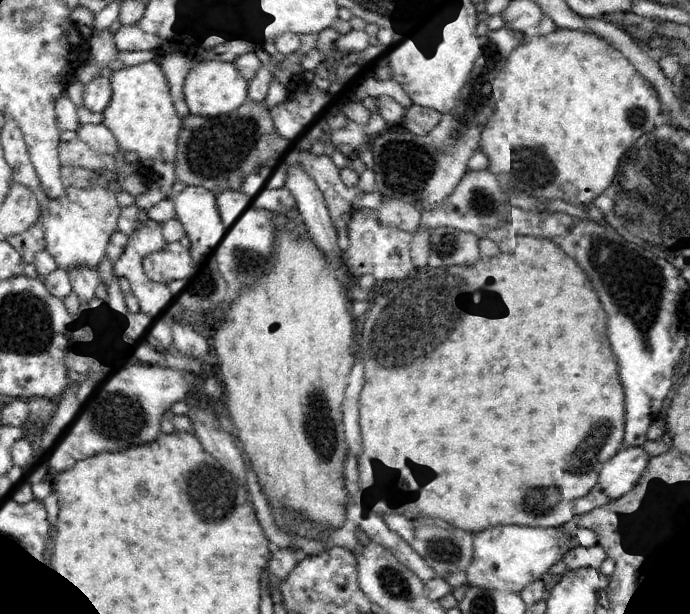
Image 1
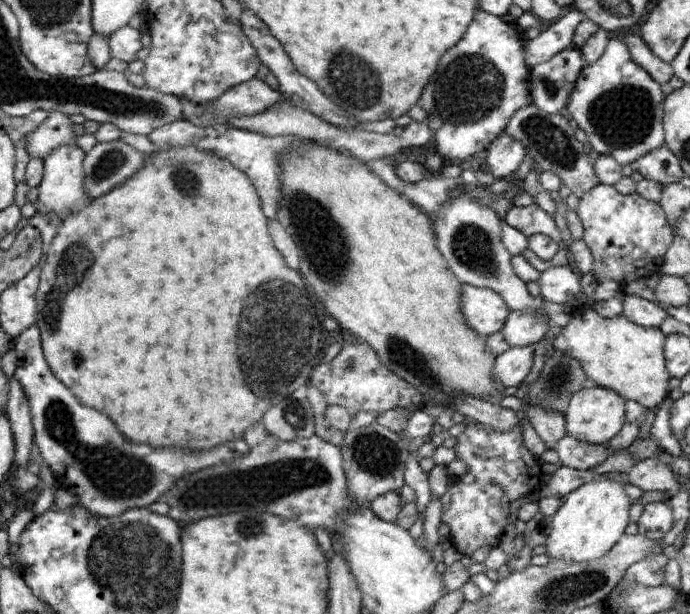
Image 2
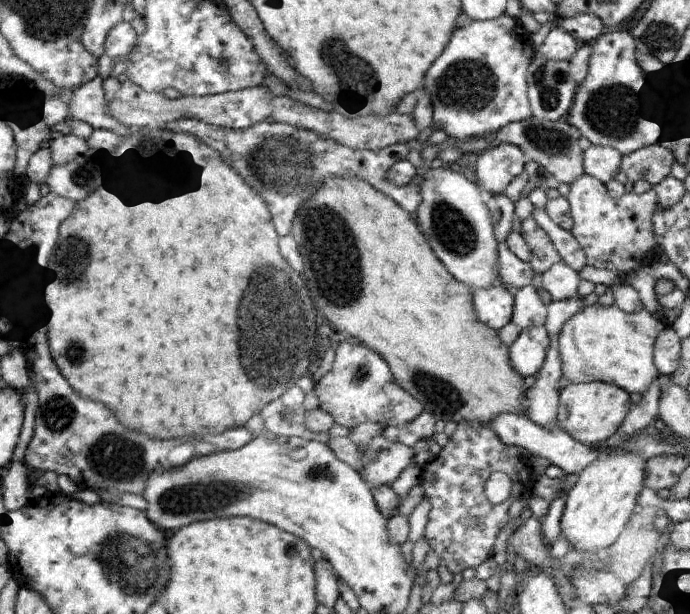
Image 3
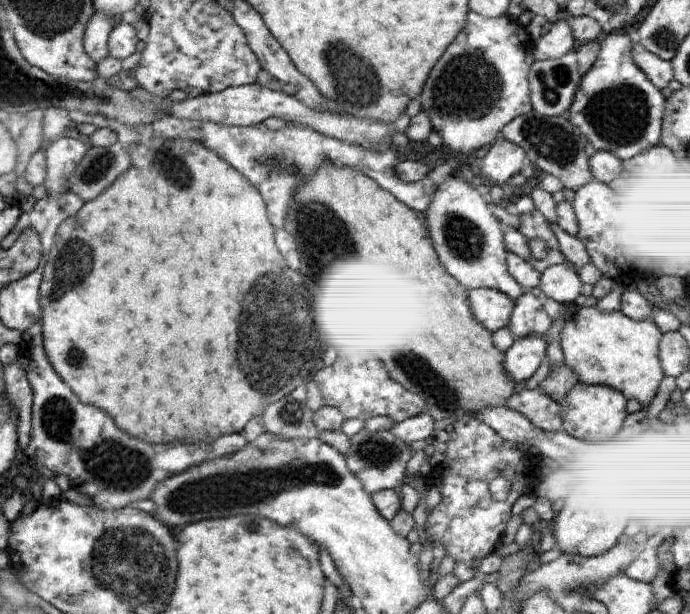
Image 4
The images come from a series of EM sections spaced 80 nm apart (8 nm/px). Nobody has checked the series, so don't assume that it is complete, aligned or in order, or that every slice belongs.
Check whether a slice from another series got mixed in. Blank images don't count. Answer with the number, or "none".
none

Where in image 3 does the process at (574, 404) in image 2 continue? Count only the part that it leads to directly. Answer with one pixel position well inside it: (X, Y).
(590, 413)

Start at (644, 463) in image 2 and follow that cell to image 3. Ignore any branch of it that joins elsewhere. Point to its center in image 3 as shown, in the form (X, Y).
(662, 473)

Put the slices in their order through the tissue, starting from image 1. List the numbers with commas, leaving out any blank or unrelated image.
1, 2, 4, 3

